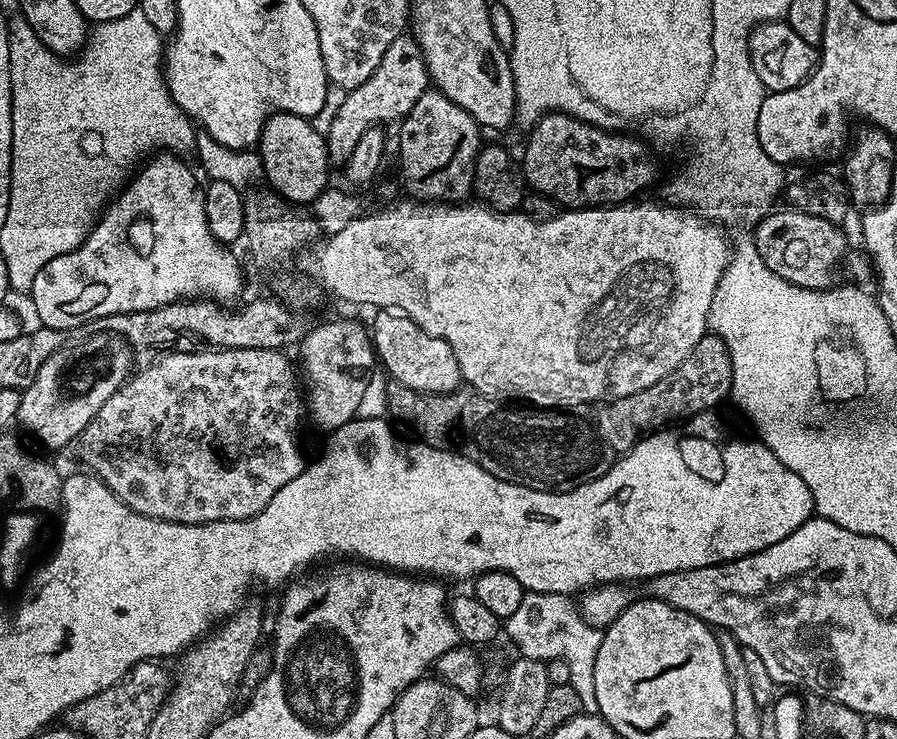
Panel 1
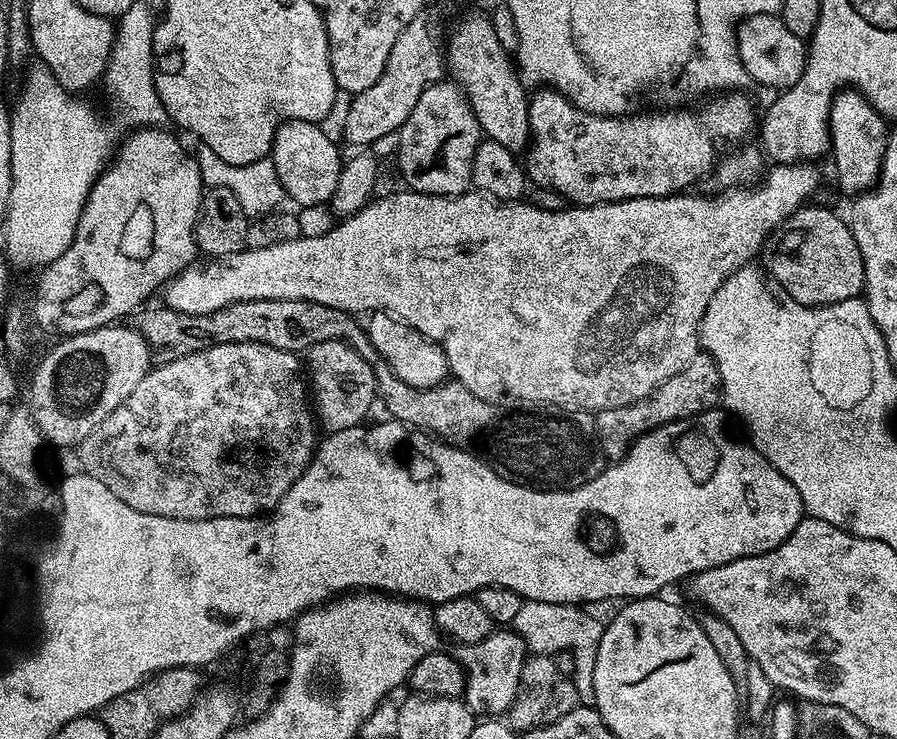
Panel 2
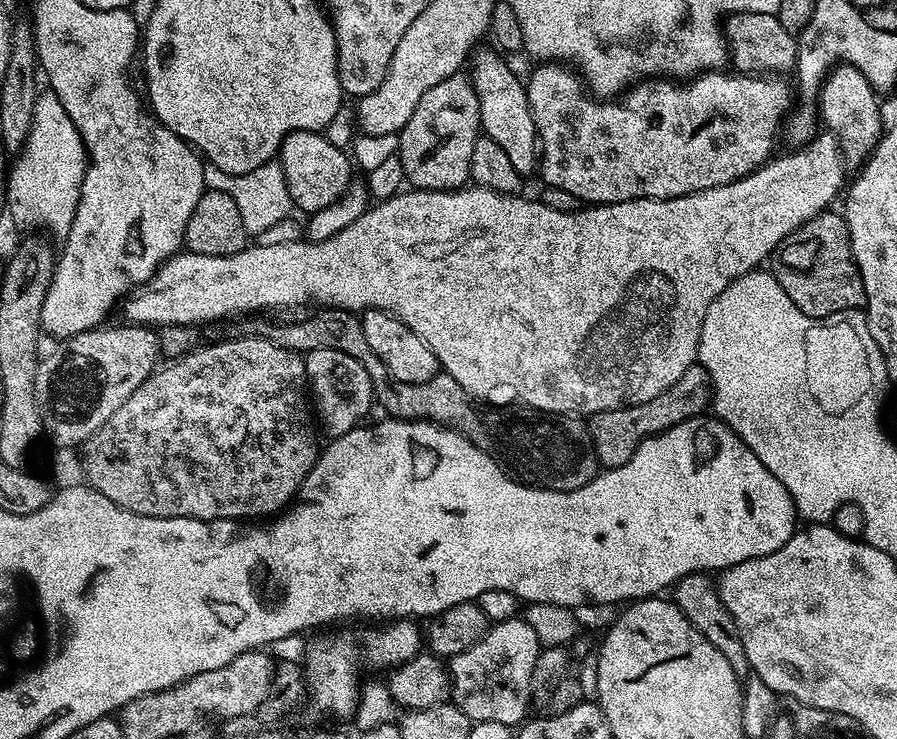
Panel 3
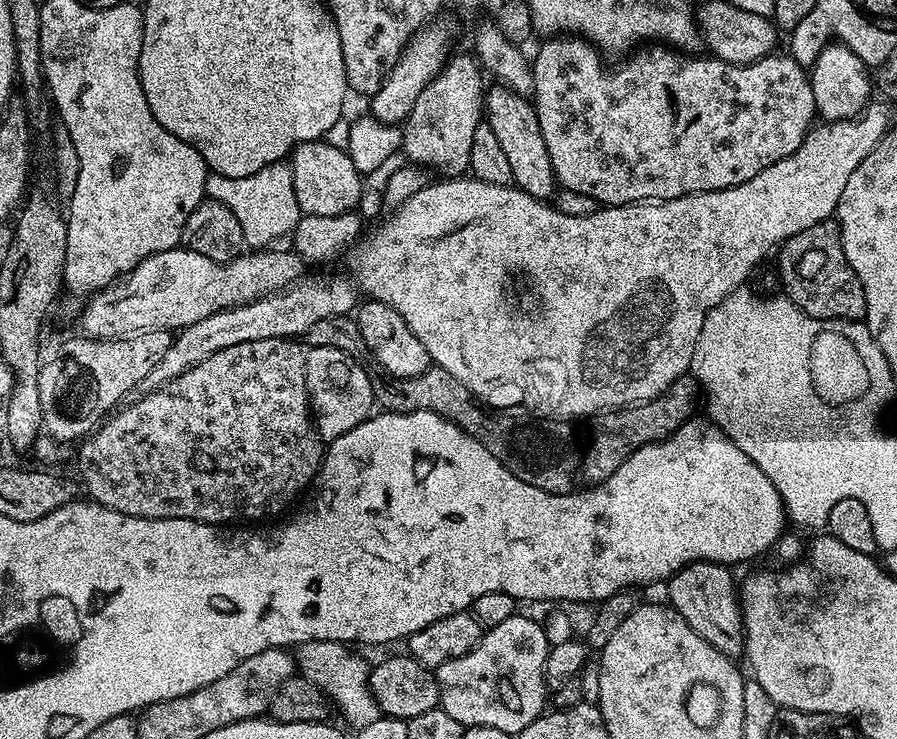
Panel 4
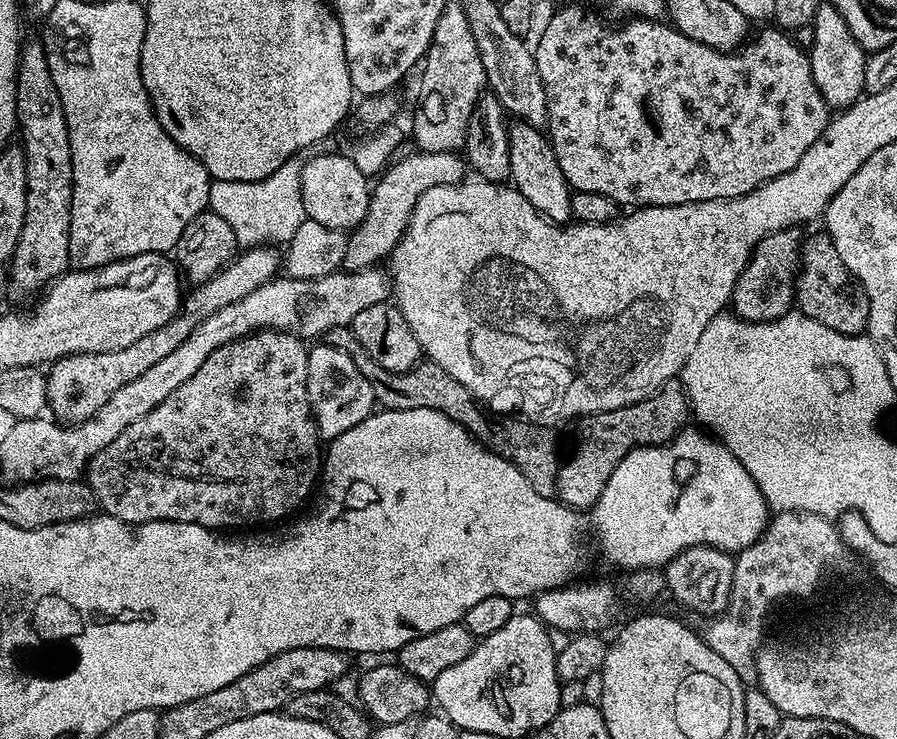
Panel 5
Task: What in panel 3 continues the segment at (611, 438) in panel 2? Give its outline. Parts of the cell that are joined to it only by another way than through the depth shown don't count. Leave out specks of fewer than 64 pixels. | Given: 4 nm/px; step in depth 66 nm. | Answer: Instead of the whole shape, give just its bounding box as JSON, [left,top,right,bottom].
[590,362,712,469]

